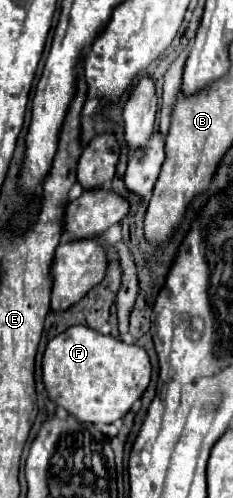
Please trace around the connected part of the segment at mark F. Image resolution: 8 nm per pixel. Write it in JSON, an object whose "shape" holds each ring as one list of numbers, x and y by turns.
{"shape":[[72,326,52,338,46,346,44,384,54,404,82,422,112,424,126,416,132,404,150,384,150,360,144,348,124,344,114,336,104,336,88,326]]}

